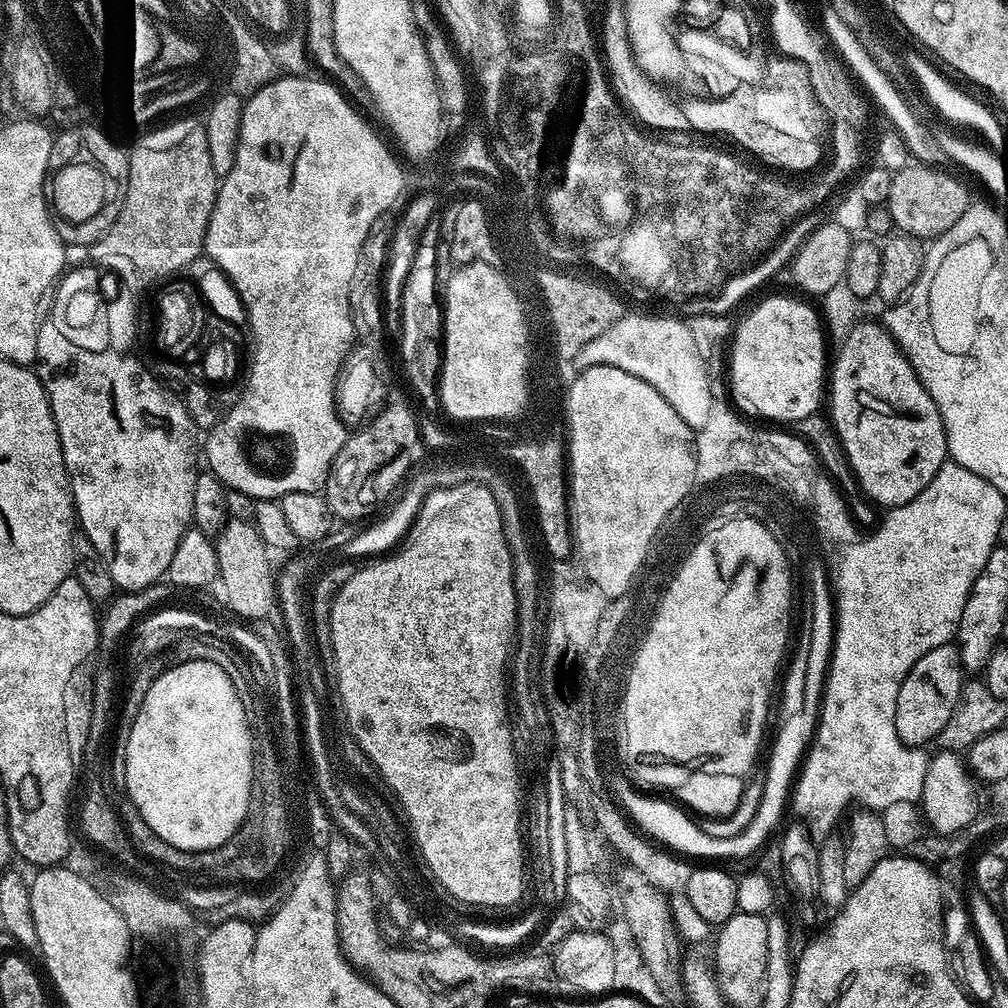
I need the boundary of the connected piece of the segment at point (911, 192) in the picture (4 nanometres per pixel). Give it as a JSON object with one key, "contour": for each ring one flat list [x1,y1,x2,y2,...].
{"contour":[[905,166,893,175,889,196,886,201,888,213,892,216,893,225,901,233,918,236,928,242,940,236,967,210,970,197,968,192,952,176,947,176,936,166]]}

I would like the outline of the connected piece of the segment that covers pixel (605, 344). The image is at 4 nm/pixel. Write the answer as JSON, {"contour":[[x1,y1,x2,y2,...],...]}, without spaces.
{"contour":[[625,314,618,322,614,322,614,326,610,326,610,330,602,330,602,334,598,334,598,338,586,342,586,346,582,346,582,350,578,350,574,364,580,370,603,364,614,366,618,370,626,370,626,374,634,374,634,378,642,378,642,382,654,386,654,390,658,390,658,394,662,394,662,398,666,398,666,402,670,402,670,406,674,406,676,413,689,426,698,430,705,426,709,408,707,404,714,397,712,380,708,377,707,366,709,365,700,356,698,346,695,345,694,334,690,332,683,319,680,321,671,320,668,316,631,316,631,314]]}

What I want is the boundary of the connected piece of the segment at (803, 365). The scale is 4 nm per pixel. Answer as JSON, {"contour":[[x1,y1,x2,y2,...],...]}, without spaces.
{"contour":[[772,296,764,300,734,332,732,346,732,396,733,405,745,417,761,416,764,420,789,420,795,422,817,415,820,395,826,392,826,364,824,368,824,340,826,332,821,317,808,304,791,300,788,296]]}

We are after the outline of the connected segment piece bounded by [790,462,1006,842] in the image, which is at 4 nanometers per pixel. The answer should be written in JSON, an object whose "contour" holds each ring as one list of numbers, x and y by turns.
{"contour":[[946,462,930,478,930,482,921,492,910,502,898,504,887,509,884,521,877,526,876,532,872,532,868,537,857,538,852,544,843,545,840,561,836,564,836,584,834,580,834,643,832,645,832,658,828,666,828,675,824,686,822,697,822,707,818,713,818,727,814,732,814,743,807,749,812,756,812,764,802,764,798,772,798,779,794,784,794,791,790,796,790,804,801,812,800,815,807,825,807,831,812,839,821,842,828,835,834,832,837,827,836,819,844,812,847,804,852,804,857,800,860,806,868,810,883,810,891,806,894,802,910,802,916,804,923,797,924,783,926,782,926,770,928,769,929,753,923,747,910,748,903,744,898,738,896,729,896,707,898,706,898,690,902,690,902,682,906,674,922,658,922,654,930,654,943,644,953,643,958,626,962,622,962,609,966,607,966,598,978,578,982,574,982,566,986,566,986,558,998,546,1000,539,1000,527,1002,518,1006,514,1006,498,990,482,978,478,978,474,970,474,966,466]]}

